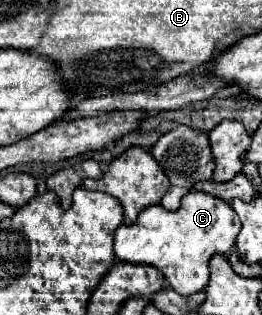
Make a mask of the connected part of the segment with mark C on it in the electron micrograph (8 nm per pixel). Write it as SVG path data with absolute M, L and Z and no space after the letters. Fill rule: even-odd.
M191 190L183 196L179 210L169 212L161 204L147 206L133 224L121 224L115 232L115 256L121 262L151 264L161 270L175 292L191 296L209 282L209 260L213 254L227 254L239 234L239 216L225 202L211 194Z

